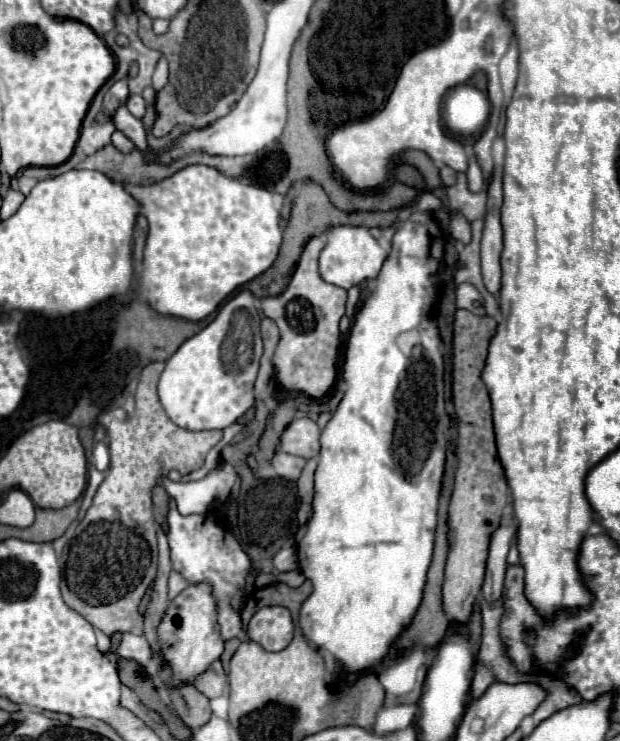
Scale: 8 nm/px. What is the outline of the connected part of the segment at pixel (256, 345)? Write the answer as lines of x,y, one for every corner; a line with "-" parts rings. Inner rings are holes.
242,290
240,294
248,294
252,298
252,308
250,310
240,308
240,304
244,304
244,302
242,302
240,296
234,296
230,302
226,302
218,310
216,318
204,330
200,330
196,336
188,338
166,360
166,368
164,368
164,372
160,376
160,382
158,382
158,396
160,396
160,402
162,402
162,406
168,414
168,418
180,428
186,428
186,430
224,430
230,424
234,424
254,404
254,382
256,382
256,376
258,376
260,354
264,352
262,334
260,334
262,312
256,308
254,296
252,296
250,290

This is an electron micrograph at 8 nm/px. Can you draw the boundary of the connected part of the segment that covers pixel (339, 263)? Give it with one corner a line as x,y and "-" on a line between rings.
332,226
324,232
324,242
326,246
320,252
320,274
326,282
344,290
358,286
366,278
376,278
388,256
388,250
384,250
364,226

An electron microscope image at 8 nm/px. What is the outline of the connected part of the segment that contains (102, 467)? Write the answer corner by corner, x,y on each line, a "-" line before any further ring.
98,442
98,444
96,444
96,448
94,448
94,454
92,454
92,462
94,462
94,466
96,466
100,472
106,472
106,470
108,470
110,456
108,456
106,442

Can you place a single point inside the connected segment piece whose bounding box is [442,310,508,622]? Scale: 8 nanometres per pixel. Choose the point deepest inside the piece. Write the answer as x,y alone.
480,492

